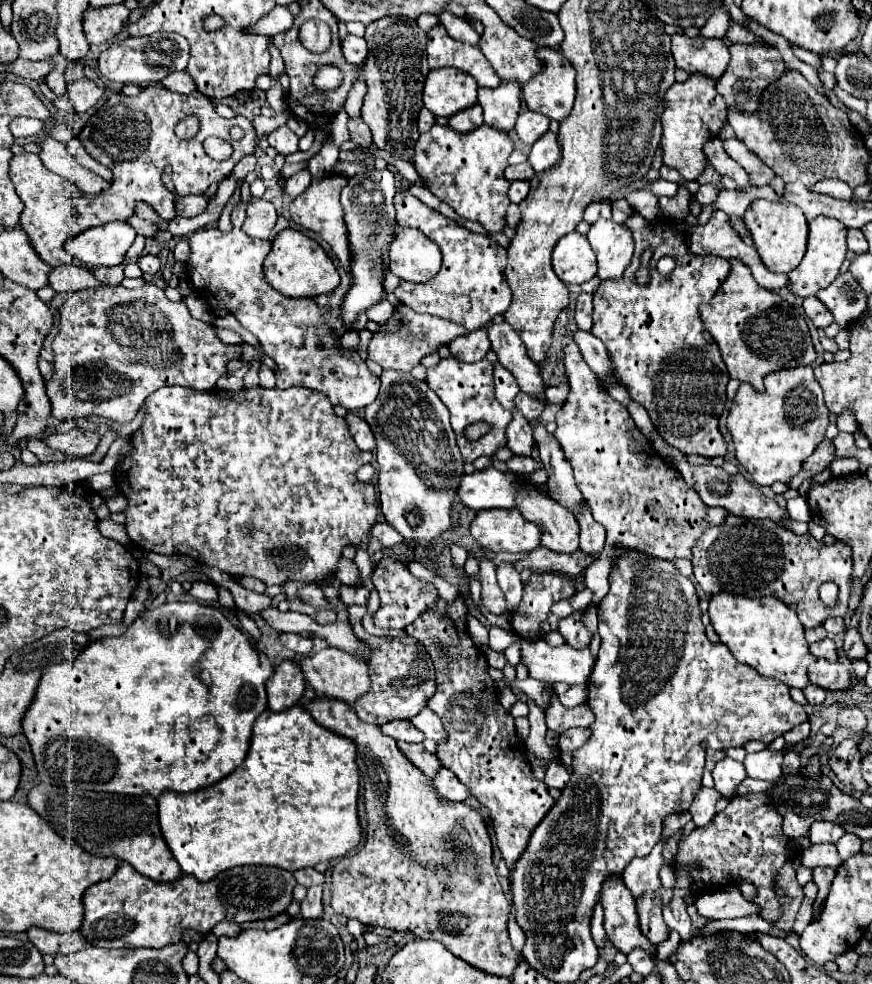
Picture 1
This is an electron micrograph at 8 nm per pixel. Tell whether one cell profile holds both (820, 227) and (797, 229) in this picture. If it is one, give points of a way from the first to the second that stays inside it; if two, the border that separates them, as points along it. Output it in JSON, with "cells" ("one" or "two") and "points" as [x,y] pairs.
{"cells":"two","points":[[788,275],[801,264],[801,260],[805,257],[809,239],[808,221]]}

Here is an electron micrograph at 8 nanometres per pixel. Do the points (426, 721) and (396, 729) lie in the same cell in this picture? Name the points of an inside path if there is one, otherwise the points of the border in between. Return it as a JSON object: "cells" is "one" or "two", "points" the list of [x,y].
{"cells":"two","points":[[411,721],[411,724],[413,724],[415,728],[418,728],[421,732],[423,732],[426,739]]}

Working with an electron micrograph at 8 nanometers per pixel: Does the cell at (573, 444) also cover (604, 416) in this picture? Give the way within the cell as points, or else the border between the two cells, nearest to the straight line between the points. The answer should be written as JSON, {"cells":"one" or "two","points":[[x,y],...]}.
{"cells":"one","points":[[591,429]]}

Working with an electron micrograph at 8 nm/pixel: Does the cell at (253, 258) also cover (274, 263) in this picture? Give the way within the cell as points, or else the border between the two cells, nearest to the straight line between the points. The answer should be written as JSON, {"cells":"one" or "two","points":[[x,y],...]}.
{"cells":"two","points":[[272,242],[270,252],[264,261],[265,278],[267,278],[269,284],[275,290],[281,292],[281,294],[291,298],[316,299]]}

